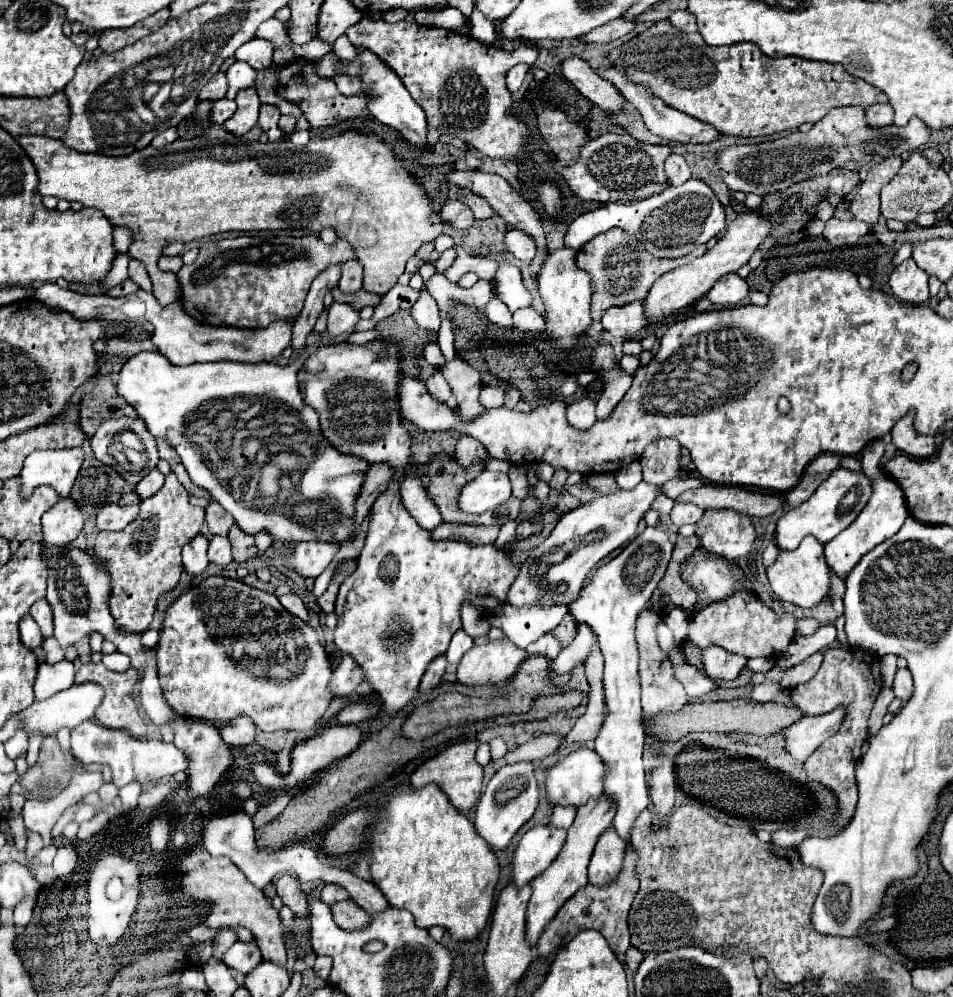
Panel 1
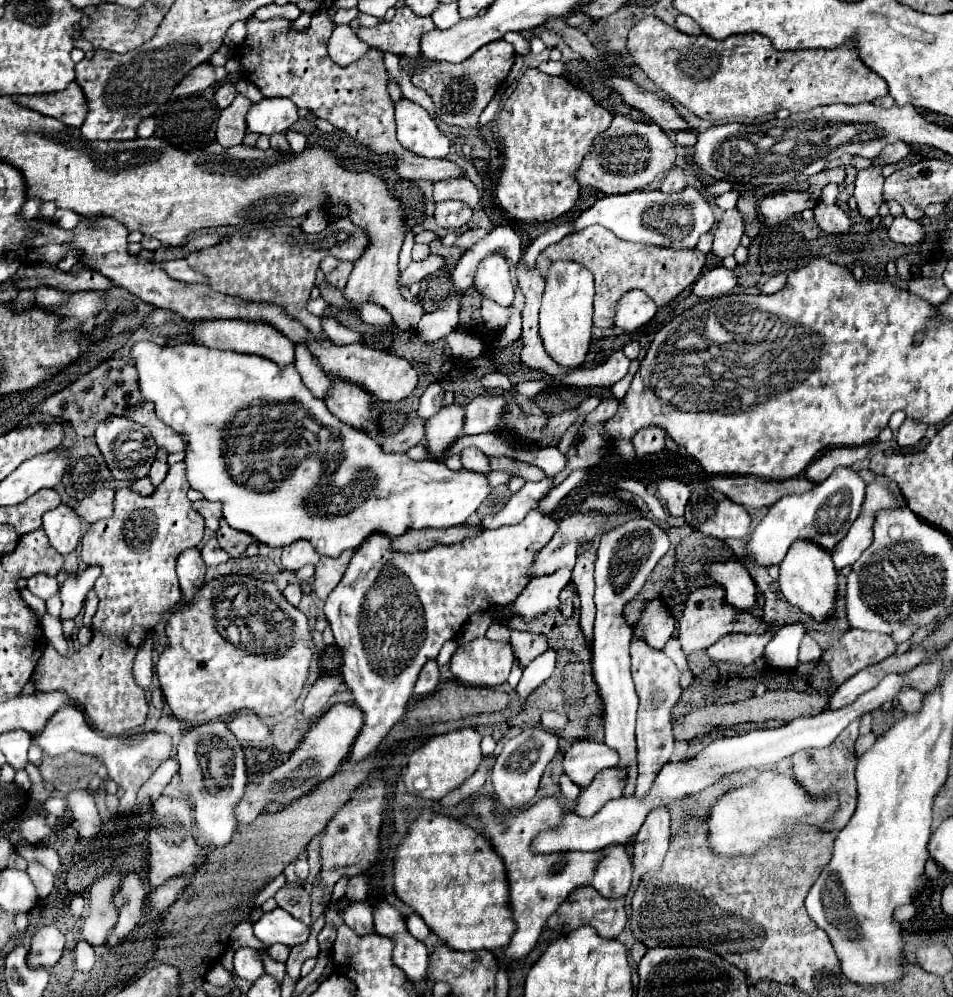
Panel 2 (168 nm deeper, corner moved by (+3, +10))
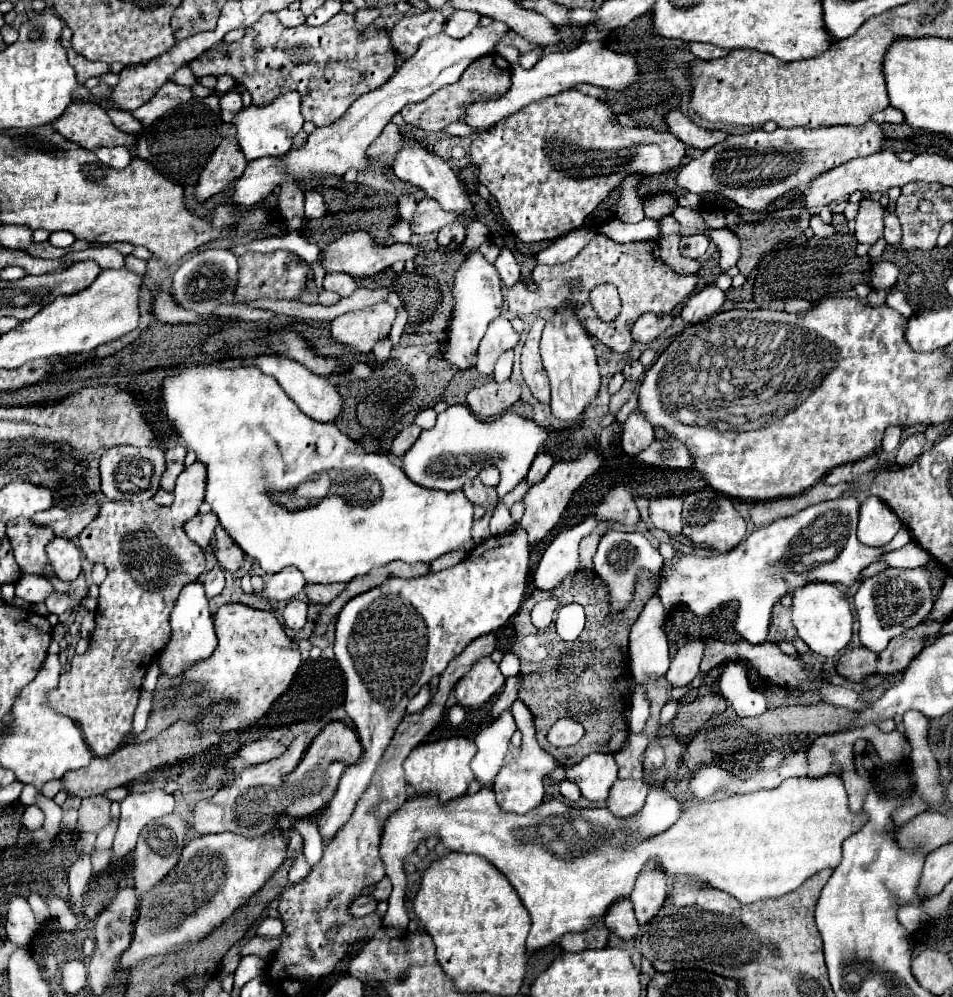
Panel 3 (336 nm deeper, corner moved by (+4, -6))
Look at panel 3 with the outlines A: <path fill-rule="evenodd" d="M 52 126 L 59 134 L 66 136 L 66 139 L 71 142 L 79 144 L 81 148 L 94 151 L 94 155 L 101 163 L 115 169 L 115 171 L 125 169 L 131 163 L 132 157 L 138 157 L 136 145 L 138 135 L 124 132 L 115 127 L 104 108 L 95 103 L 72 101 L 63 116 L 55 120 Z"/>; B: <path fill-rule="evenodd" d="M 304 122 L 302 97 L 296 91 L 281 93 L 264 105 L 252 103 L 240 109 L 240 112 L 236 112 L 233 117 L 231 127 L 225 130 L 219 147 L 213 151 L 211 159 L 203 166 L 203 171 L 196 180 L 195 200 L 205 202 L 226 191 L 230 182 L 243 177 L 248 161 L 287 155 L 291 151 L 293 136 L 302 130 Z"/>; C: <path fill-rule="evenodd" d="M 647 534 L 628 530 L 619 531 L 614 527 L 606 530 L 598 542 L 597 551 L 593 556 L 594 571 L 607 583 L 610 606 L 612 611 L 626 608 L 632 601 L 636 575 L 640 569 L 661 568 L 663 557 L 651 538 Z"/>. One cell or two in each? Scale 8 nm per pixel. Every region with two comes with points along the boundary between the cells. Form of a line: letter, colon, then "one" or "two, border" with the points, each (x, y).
A: two, border (94, 151), (104, 146), (124, 146), (132, 156)
B: two, border (232, 127), (235, 145), (248, 160)
C: one

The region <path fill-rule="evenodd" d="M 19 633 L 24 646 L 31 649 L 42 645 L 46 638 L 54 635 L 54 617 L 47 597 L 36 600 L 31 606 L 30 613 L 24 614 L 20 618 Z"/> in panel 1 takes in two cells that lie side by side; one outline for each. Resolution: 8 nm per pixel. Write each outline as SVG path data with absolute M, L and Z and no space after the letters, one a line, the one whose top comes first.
M47 597L40 598L32 604L31 617L37 623L44 639L54 635L54 617Z
M31 613L24 614L20 618L19 633L24 646L31 649L42 645L45 640L39 626L34 622L34 618L31 617Z

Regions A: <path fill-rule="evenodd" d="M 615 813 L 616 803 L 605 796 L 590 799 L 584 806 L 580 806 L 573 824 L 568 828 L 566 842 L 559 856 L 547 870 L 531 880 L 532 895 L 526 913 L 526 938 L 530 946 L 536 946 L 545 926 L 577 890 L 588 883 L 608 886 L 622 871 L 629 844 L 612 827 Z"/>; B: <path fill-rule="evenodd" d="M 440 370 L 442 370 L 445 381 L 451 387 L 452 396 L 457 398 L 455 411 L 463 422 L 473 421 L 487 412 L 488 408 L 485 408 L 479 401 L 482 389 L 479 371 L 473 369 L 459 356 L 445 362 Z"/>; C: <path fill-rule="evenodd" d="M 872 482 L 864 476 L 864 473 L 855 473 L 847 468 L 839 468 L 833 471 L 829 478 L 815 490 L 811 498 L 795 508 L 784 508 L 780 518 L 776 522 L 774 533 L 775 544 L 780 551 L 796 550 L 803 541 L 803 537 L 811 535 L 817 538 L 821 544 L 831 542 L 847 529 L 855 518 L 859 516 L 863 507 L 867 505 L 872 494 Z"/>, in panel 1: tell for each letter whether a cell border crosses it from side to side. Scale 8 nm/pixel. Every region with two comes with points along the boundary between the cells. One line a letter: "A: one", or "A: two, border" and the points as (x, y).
A: two, border (611, 827), (609, 826), (595, 843), (588, 861), (588, 882)
B: one
C: one

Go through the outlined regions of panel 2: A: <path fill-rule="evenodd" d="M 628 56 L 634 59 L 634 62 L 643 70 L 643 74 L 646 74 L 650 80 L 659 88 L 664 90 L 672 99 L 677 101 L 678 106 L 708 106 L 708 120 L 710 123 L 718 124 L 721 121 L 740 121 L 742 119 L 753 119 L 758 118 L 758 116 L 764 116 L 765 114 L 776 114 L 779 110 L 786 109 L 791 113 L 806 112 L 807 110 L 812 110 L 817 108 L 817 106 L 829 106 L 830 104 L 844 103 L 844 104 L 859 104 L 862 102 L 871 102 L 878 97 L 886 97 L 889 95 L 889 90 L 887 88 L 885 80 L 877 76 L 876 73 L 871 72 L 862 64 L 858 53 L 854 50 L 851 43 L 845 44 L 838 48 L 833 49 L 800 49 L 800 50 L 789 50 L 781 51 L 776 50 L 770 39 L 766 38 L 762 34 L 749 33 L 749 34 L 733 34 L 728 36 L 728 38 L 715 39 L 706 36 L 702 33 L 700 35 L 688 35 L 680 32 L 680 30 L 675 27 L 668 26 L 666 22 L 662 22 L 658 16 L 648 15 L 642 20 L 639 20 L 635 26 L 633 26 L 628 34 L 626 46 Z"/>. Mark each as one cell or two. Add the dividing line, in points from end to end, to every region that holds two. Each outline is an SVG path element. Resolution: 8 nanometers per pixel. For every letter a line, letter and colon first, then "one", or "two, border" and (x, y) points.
A: one

